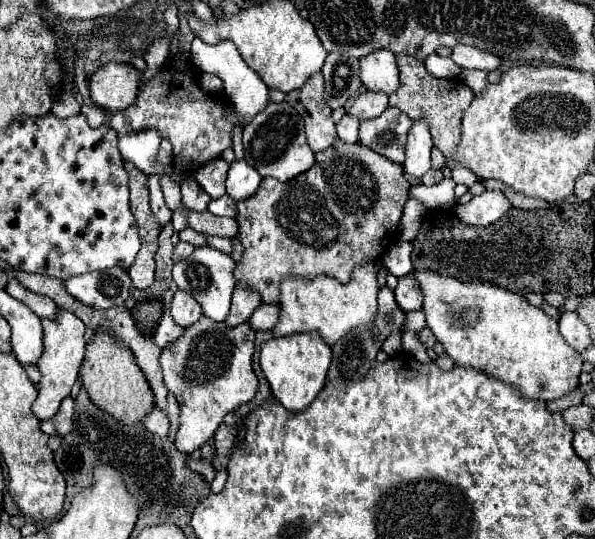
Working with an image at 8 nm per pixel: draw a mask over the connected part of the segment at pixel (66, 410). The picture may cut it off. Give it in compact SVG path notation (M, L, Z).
M68 396L68 398L62 400L62 404L60 404L60 408L58 408L54 418L40 422L40 430L44 434L66 436L72 430L72 414L74 414L74 398Z

